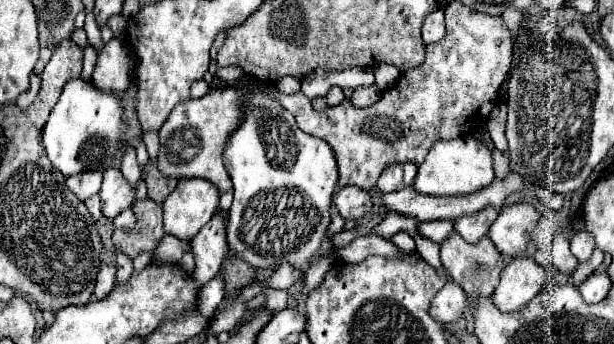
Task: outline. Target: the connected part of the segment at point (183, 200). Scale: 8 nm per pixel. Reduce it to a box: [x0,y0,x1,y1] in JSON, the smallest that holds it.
[163,179,219,239]

